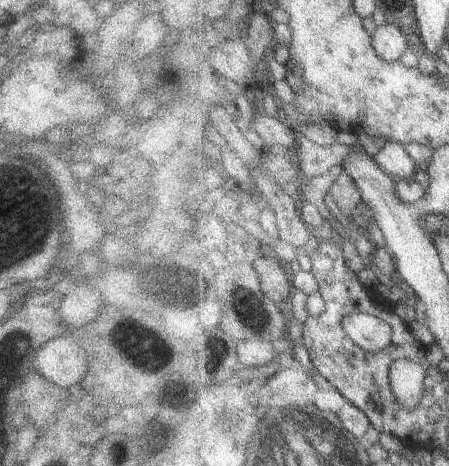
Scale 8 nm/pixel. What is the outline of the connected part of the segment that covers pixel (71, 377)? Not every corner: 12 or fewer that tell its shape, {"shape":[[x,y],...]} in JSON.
{"shape":[[72,336],[50,340],[36,368],[50,384],[79,392],[88,372]]}

